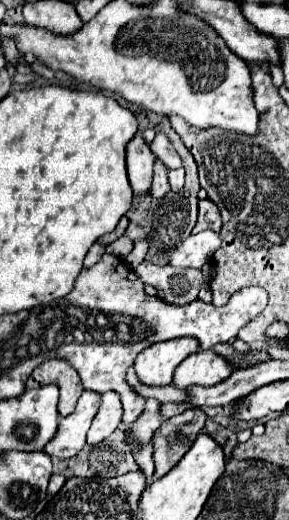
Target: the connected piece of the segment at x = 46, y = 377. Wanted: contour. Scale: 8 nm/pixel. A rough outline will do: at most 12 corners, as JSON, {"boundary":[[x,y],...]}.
{"boundary":[[61,359],[35,367],[27,389],[59,387],[59,415],[73,413],[83,393],[77,371]]}

